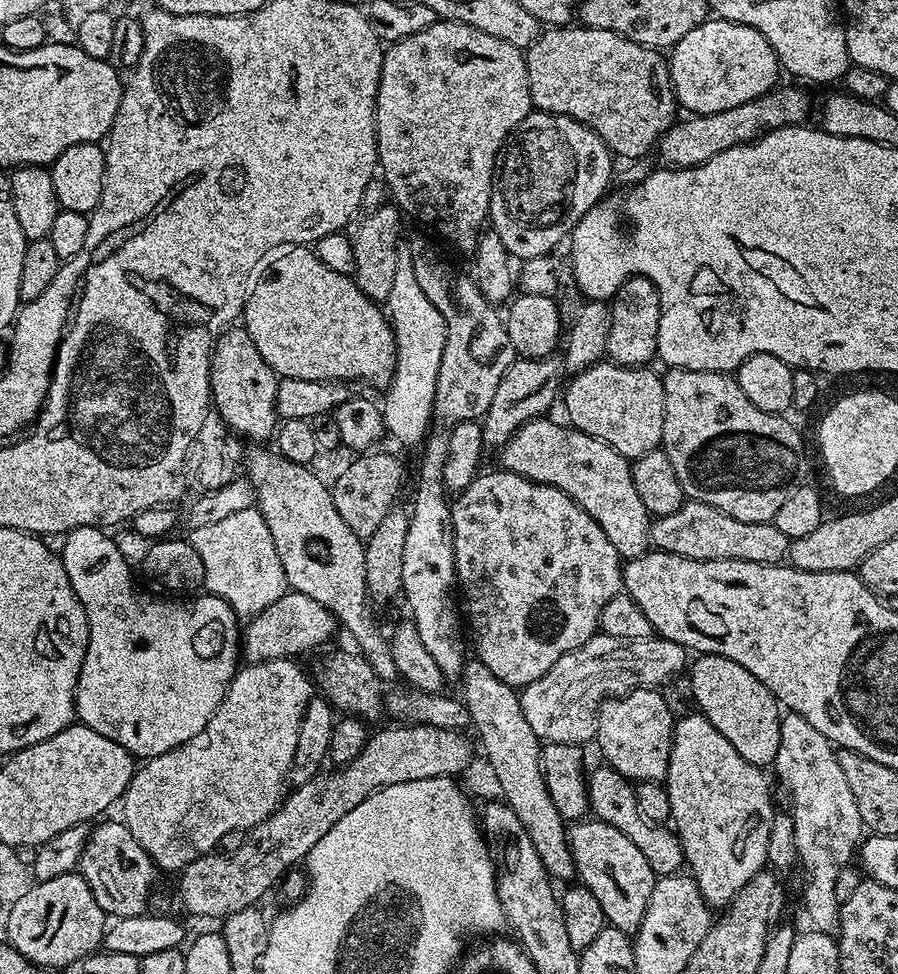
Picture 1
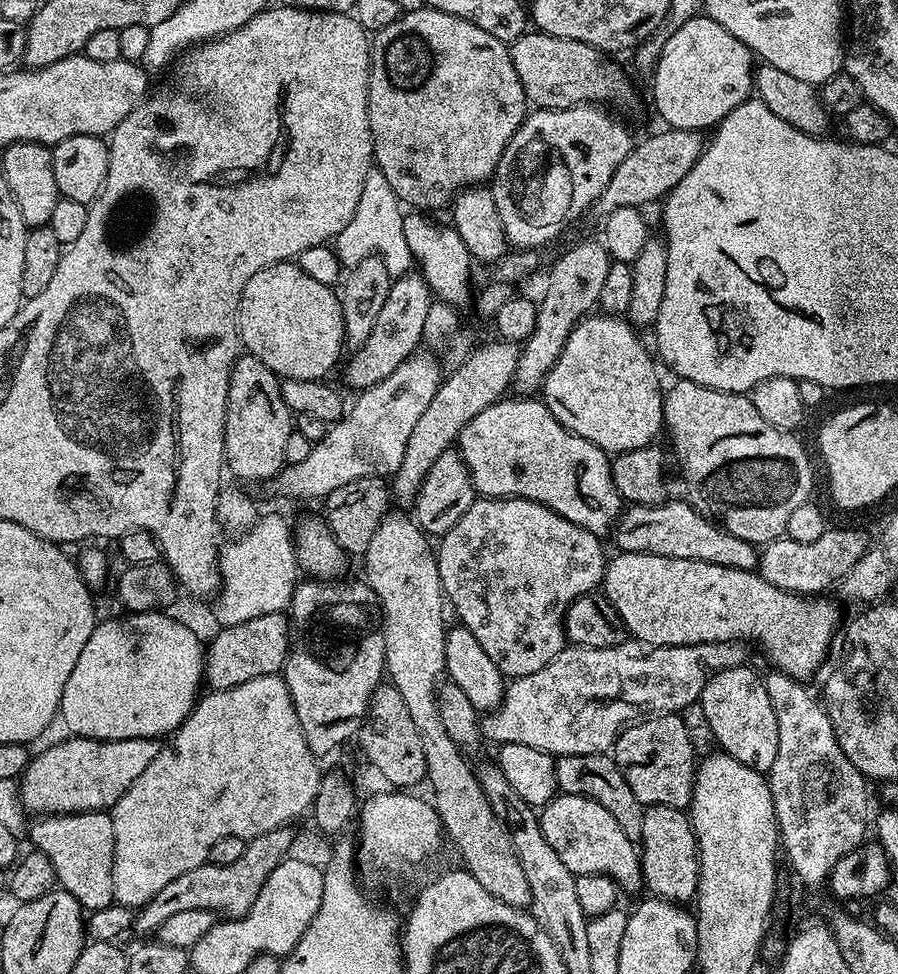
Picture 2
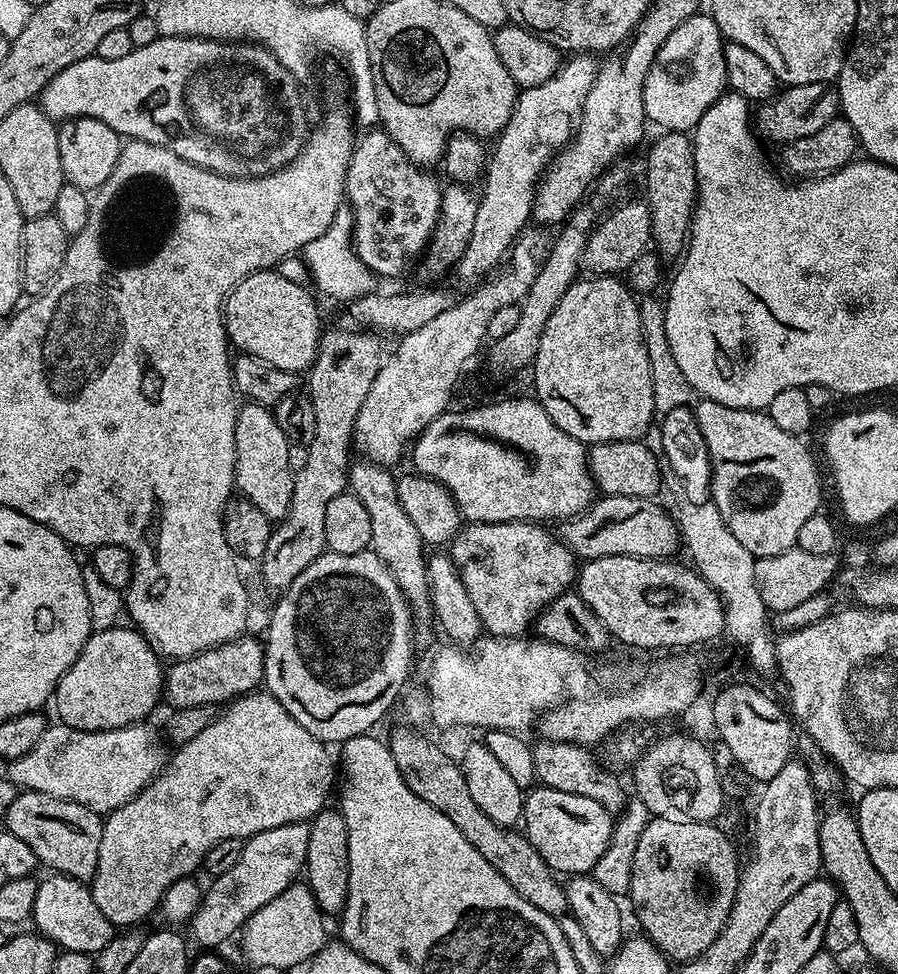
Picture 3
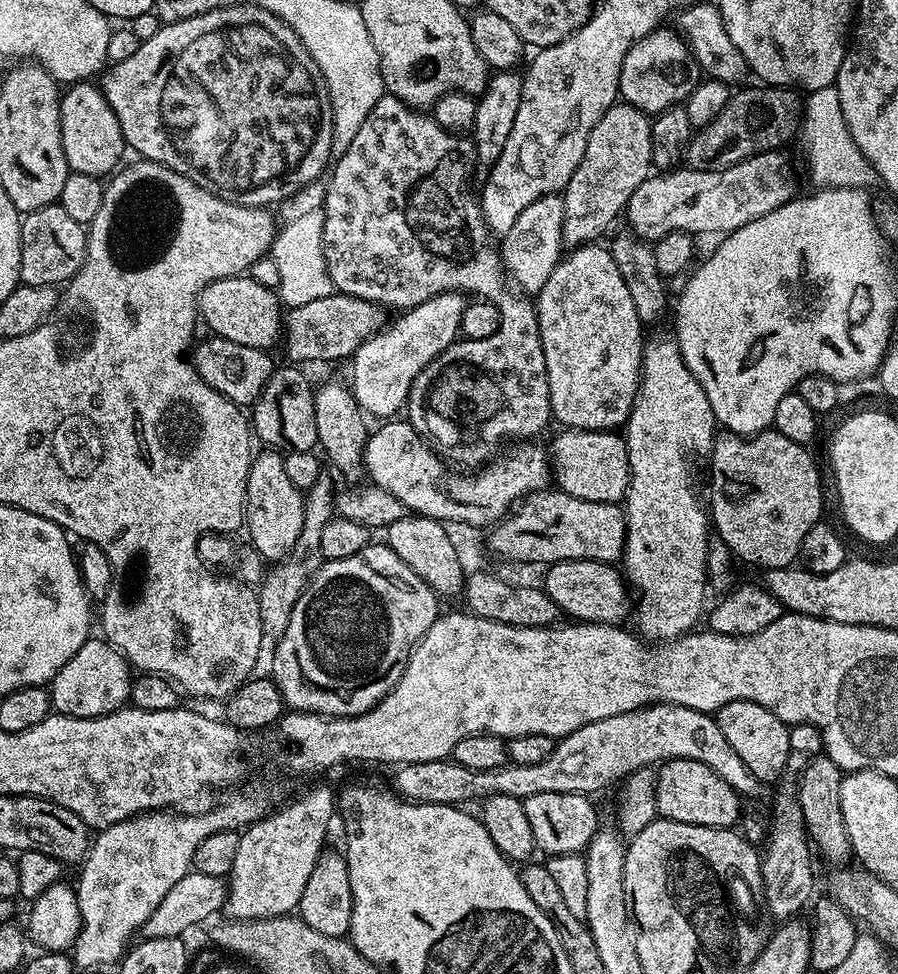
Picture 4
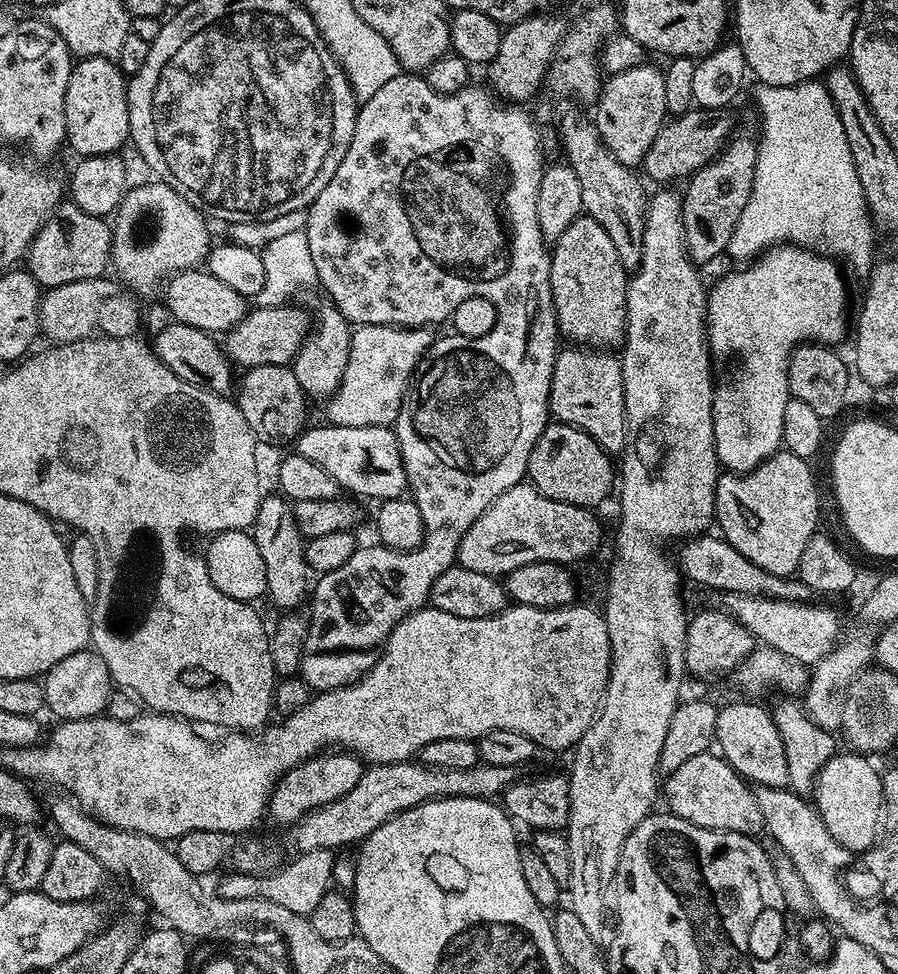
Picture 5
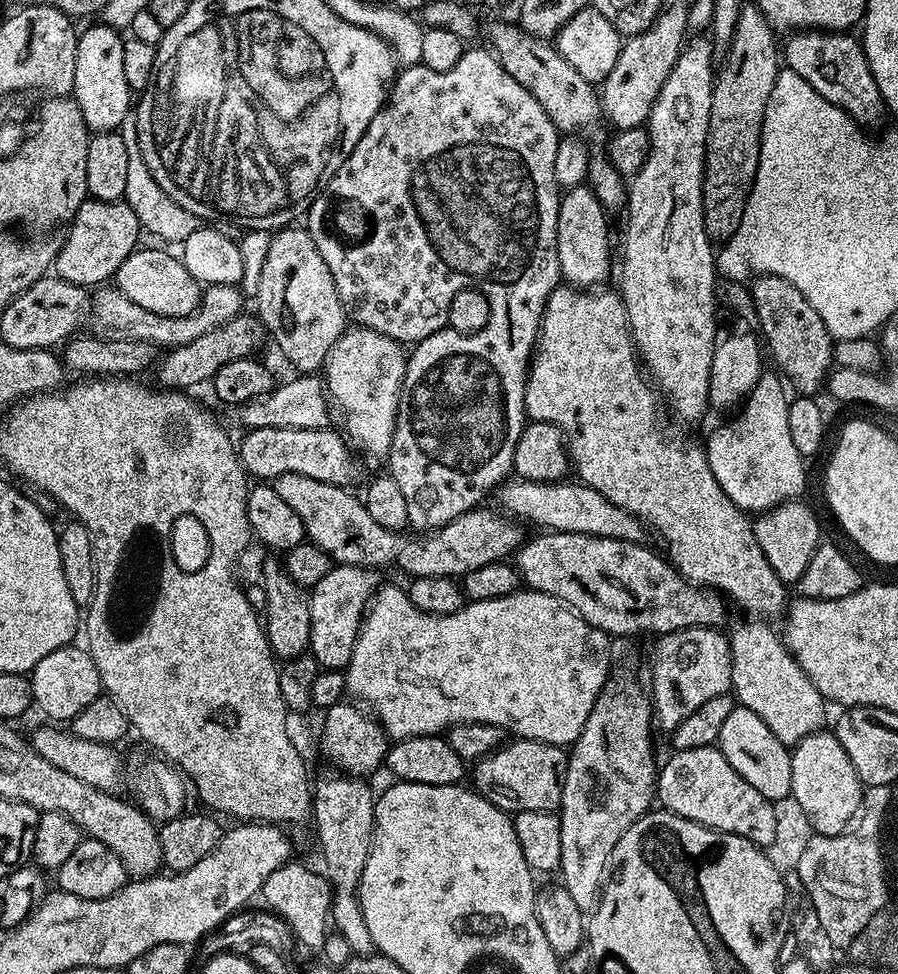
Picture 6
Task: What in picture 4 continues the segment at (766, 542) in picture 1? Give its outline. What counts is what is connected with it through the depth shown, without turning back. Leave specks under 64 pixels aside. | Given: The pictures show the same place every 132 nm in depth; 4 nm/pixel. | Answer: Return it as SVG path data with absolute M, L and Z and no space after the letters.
M541 490L524 497L504 519L491 525L488 534L489 550L516 564L547 566L567 560L597 560L603 564L612 564L621 559L624 550L624 513L620 504L586 502L559 490Z

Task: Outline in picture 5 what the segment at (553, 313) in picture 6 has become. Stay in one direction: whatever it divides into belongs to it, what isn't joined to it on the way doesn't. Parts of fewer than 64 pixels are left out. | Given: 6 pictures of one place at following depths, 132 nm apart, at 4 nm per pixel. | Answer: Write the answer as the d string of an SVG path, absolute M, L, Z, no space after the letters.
M588 346L564 347L557 351L552 366L552 385L548 395L551 415L561 424L573 424L590 434L590 438L594 438L605 452L623 453L626 406L619 359L615 355L612 357L613 353L608 350L593 350Z

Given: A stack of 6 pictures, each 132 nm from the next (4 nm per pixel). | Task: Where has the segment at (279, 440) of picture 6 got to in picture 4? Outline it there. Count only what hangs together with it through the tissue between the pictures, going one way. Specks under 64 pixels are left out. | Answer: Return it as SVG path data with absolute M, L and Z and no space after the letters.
M392 418L381 424L384 425L377 432L375 429L369 435L368 445L364 448L364 471L367 479L375 487L386 490L394 498L398 498L398 502L402 502L402 506L409 513L429 516L435 520L447 522L449 525L469 524L472 528L485 527L484 529L487 529L497 520L504 519L512 511L514 505L523 501L524 497L549 487L550 456L545 449L543 452L536 442L519 443L514 452L508 453L498 464L492 462L484 466L477 476L451 476L444 469L445 461L425 444L424 439L413 430L407 419Z

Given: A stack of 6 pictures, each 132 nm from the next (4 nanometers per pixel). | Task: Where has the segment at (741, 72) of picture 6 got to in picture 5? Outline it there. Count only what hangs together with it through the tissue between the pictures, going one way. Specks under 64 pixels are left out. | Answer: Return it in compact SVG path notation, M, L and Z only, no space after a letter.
M733 135L728 143L706 166L692 173L687 181L688 189L683 189L682 226L688 257L693 264L705 266L727 253L730 234L746 210L746 202L752 197L754 170L756 169L757 141L748 136Z

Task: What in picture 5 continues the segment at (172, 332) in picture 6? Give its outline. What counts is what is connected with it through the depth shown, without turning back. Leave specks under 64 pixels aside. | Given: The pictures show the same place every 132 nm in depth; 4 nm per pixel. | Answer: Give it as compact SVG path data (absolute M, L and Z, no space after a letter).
M95 276L82 282L66 282L66 286L47 289L40 298L41 333L45 337L48 335L53 345L133 335L140 324L137 297L123 283L108 279Z

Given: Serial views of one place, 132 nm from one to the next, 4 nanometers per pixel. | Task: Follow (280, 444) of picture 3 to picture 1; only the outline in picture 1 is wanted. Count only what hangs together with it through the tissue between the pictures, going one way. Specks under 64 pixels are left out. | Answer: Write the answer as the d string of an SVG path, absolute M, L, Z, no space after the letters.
M242 326L227 328L216 337L210 366L212 404L222 420L224 428L236 431L248 440L273 439L278 427L276 414L276 386L278 377L274 369L258 354L254 338Z

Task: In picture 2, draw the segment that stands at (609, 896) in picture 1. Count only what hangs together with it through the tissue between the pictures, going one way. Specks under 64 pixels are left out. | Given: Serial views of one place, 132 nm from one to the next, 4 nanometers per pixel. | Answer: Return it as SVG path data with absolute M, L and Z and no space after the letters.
M557 794L544 805L539 813L542 834L551 849L562 858L563 865L574 876L609 876L621 893L641 891L644 888L644 872L640 868L640 852L637 845L614 822L614 814L606 806L598 806L589 796Z

